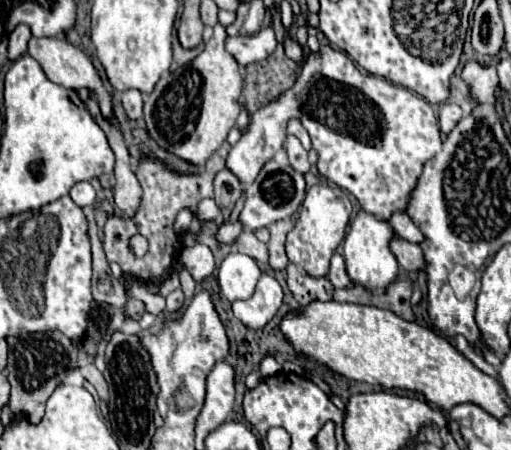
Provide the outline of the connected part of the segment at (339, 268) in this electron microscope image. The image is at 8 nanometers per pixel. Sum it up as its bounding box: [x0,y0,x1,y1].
[327,252,351,288]

